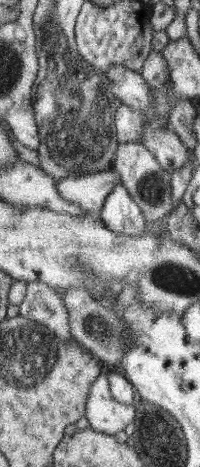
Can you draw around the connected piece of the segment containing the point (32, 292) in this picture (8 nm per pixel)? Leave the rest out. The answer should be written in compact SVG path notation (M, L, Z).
M39 280L28 282L27 293L19 304L19 314L50 327L66 342L75 342L70 332L70 315L64 299L49 285Z

